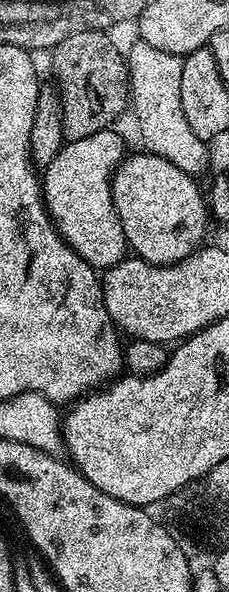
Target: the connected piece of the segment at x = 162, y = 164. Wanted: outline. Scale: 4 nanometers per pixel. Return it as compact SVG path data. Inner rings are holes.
M129 153L112 175L112 199L116 215L122 224L127 249L135 257L149 262L151 266L175 266L176 263L189 258L205 241L204 229L207 228L208 222L210 223L208 204L202 193L202 186L200 190L199 184L196 183L199 181L193 175L182 172L182 168L174 168L174 164L170 164L170 160L162 160L162 156L139 153Z

